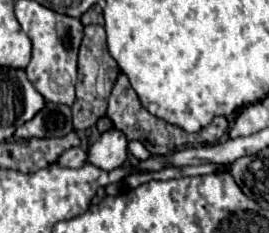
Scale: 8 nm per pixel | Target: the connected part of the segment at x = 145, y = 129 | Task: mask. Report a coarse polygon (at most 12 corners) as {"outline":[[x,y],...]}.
{"outline":[[125,74],[111,92],[107,116],[151,154],[213,144],[227,120],[189,134],[149,114]]}

